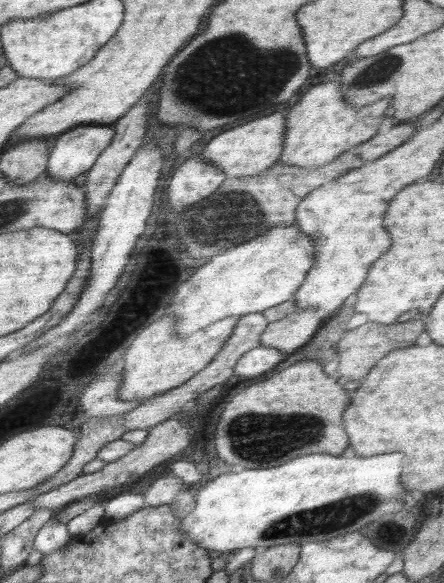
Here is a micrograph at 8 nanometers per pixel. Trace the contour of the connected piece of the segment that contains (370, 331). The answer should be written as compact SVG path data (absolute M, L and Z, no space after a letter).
M418 319L390 325L368 322L354 330L349 330L341 337L336 348L336 356L340 357L338 374L356 381L362 380L371 372L372 367L389 352L414 345L424 332L425 325L423 320Z

